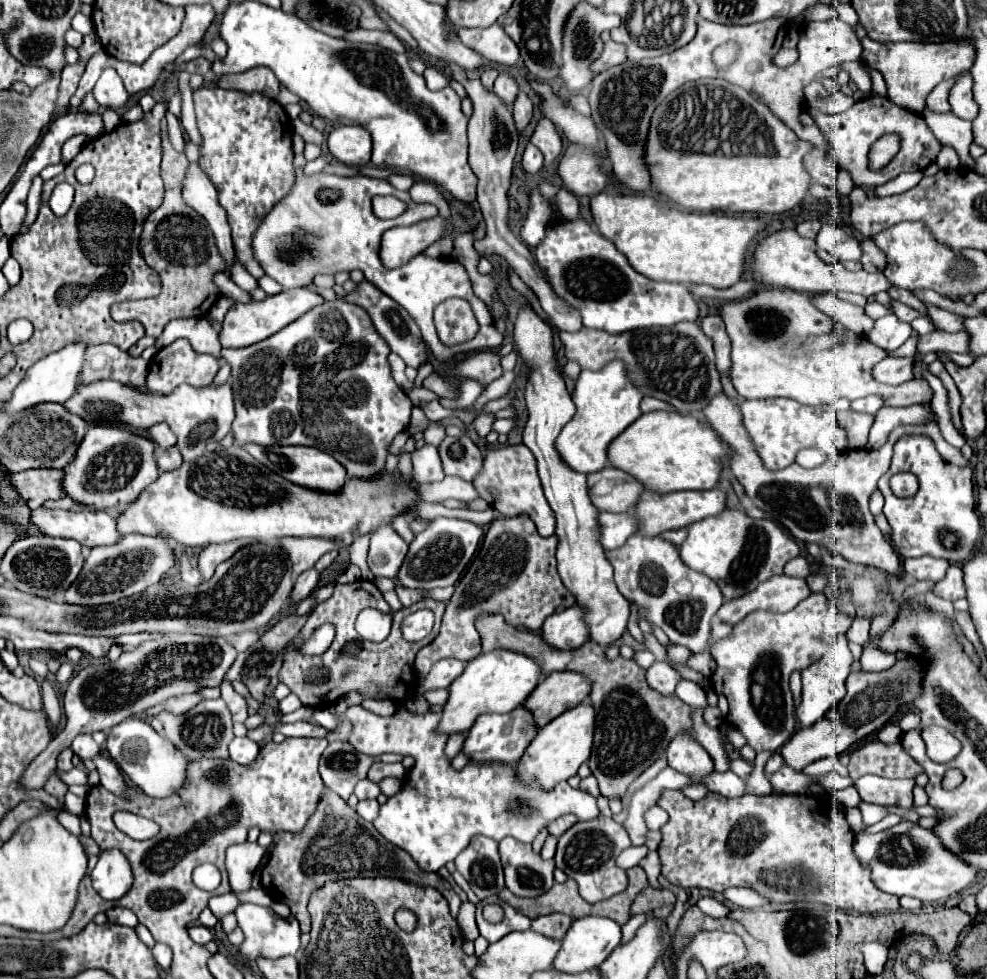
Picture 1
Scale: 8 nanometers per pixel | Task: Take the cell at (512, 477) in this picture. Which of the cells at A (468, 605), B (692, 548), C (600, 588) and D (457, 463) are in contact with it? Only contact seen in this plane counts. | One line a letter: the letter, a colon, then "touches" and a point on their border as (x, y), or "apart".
A: touches (532, 521)
B: apart
C: touches (542, 485)
D: touches (481, 467)

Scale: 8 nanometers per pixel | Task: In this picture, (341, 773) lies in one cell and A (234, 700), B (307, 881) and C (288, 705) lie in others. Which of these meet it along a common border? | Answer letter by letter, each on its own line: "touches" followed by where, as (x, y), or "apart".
A: apart
B: touches (335, 793)
C: apart

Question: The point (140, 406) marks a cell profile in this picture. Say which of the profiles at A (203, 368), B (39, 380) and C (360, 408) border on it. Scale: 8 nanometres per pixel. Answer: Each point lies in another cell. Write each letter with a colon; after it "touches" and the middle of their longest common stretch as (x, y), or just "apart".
A: touches (177, 387)
B: touches (72, 394)
C: touches (233, 406)

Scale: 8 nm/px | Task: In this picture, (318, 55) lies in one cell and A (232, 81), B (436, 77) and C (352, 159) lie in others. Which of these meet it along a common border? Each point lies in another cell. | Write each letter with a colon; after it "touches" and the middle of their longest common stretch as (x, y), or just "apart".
A: touches (248, 69)
B: touches (429, 87)
C: touches (366, 131)

